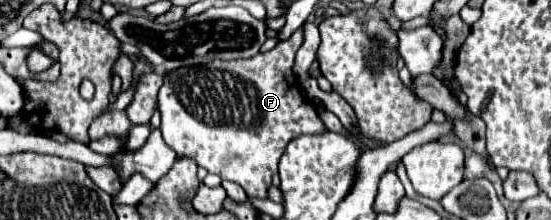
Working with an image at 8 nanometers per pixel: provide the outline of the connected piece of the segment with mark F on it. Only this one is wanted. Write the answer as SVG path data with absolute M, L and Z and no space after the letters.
M300 26L292 36L290 40L286 42L278 42L274 50L266 52L266 54L256 54L248 60L212 60L210 64L200 64L200 66L184 66L184 68L178 68L178 70L170 70L164 74L164 84L162 88L158 90L158 110L160 110L160 118L162 118L162 124L160 124L160 132L162 132L162 138L164 142L182 158L192 158L198 166L206 168L208 172L212 174L218 174L222 180L232 180L236 184L240 184L244 188L244 192L248 196L256 196L256 198L266 198L266 192L272 184L272 176L278 172L278 162L280 162L280 156L284 152L284 148L288 146L290 140L302 136L302 134L318 134L324 130L324 124L320 122L320 116L313 104L310 101L306 101L302 92L300 92L300 86L296 84L296 78L294 78L294 72L292 72L292 66L294 66L294 56L296 56L296 50L300 48L300 44L304 42L304 28Z

